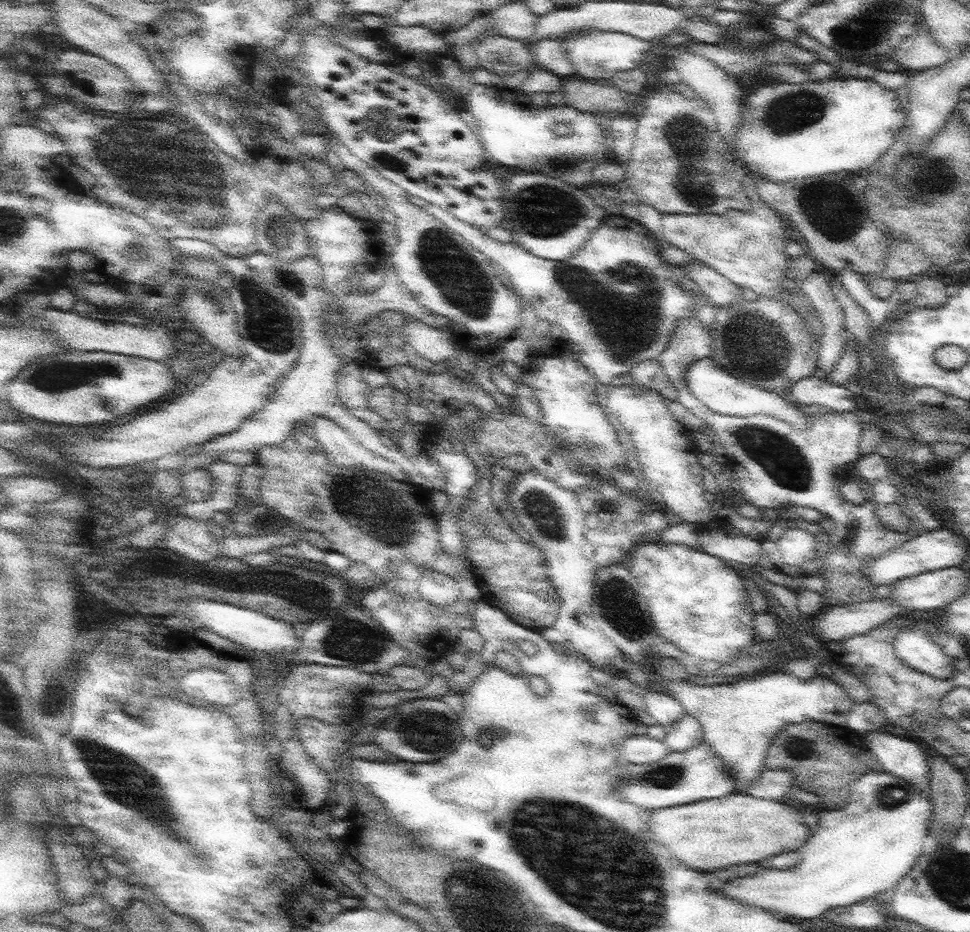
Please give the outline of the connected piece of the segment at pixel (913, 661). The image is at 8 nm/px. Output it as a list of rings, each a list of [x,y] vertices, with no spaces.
[[[903,628],[894,640],[894,651],[912,668],[936,678],[952,676],[953,658],[923,628]]]

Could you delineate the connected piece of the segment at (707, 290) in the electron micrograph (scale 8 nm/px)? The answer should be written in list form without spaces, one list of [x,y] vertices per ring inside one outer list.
[[[689,260],[681,264],[681,267],[696,281],[700,292],[718,307],[738,304],[744,298],[741,286],[699,260]]]

